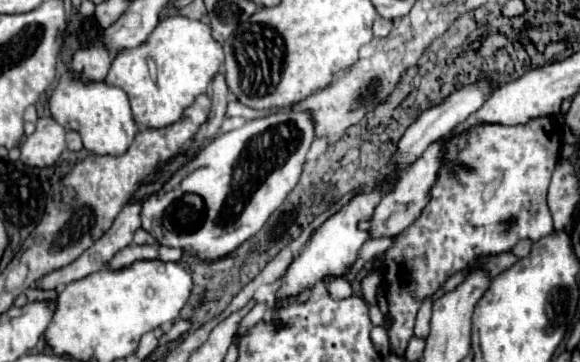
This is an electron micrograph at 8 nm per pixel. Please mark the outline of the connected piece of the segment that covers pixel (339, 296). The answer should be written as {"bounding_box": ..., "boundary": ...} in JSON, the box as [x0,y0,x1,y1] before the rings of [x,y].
{"bounding_box":[326,278,352,300],"boundary":[[[334,278],[326,284],[326,288],[334,300],[344,300],[344,298],[352,296],[352,288],[350,288],[346,278]]]}

